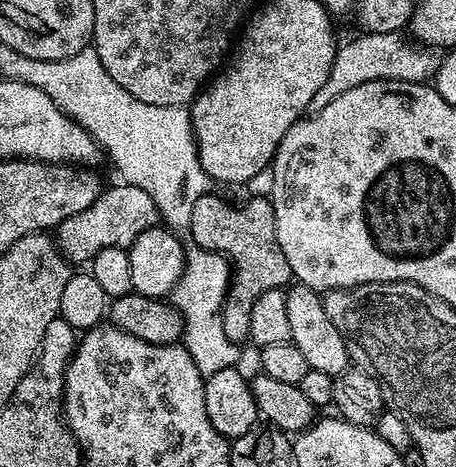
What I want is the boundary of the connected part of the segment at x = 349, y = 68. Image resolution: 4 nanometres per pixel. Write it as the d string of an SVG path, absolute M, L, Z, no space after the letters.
M389 31L388 33L362 33L359 36L359 39L346 44L343 42L339 46L328 79L309 102L309 114L320 112L330 101L340 97L340 93L348 93L348 89L356 89L356 85L364 85L368 81L391 79L426 83L433 80L435 73L438 72L439 56L425 45L415 45L405 34Z

